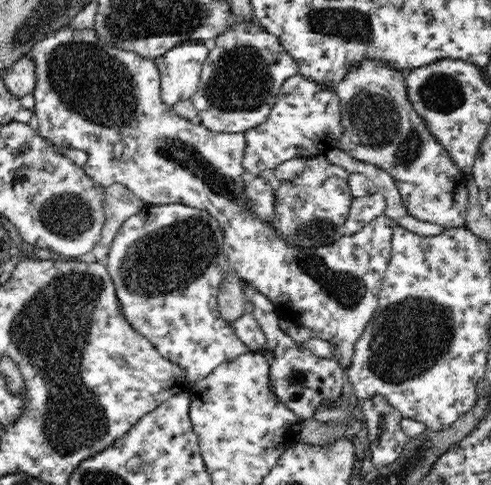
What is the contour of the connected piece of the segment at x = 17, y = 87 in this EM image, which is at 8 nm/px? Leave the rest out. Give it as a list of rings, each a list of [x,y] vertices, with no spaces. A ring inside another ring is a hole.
[[[26,55],[16,60],[13,66],[8,68],[3,81],[14,97],[21,99],[32,93],[36,84],[36,65],[32,57]]]

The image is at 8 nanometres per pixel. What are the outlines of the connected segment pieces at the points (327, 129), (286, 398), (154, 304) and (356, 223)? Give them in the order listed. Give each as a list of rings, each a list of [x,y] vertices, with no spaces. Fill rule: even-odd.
[[[300,74],[291,76],[283,82],[266,122],[244,132],[246,150],[243,156],[243,167],[246,173],[261,176],[266,168],[276,168],[279,164],[294,157],[309,159],[311,156],[325,155],[330,149],[337,148],[337,140],[342,133],[339,97],[332,86],[322,88],[317,82],[308,80]]]
[[[244,286],[245,299],[254,305],[253,316],[258,324],[262,326],[262,331],[267,342],[258,353],[262,354],[270,366],[270,382],[274,395],[278,401],[294,411],[298,417],[312,419],[318,406],[334,406],[343,396],[342,386],[344,386],[344,369],[333,360],[334,348],[332,342],[314,337],[301,344],[296,343],[281,330],[280,319],[272,301],[260,293],[258,289]]]
[[[182,203],[146,205],[139,214],[121,223],[105,262],[126,320],[163,358],[181,366],[192,384],[206,378],[220,364],[249,351],[219,314],[217,294],[231,270],[223,251],[223,238],[222,227],[206,210]]]
[[[378,192],[370,196],[354,197],[344,226],[345,234],[351,235],[362,230],[368,222],[384,215],[385,208],[386,199]]]

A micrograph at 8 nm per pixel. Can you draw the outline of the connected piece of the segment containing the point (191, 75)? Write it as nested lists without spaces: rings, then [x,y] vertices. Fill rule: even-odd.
[[[186,41],[154,60],[160,73],[161,99],[166,104],[172,107],[198,90],[209,49],[206,42]]]

